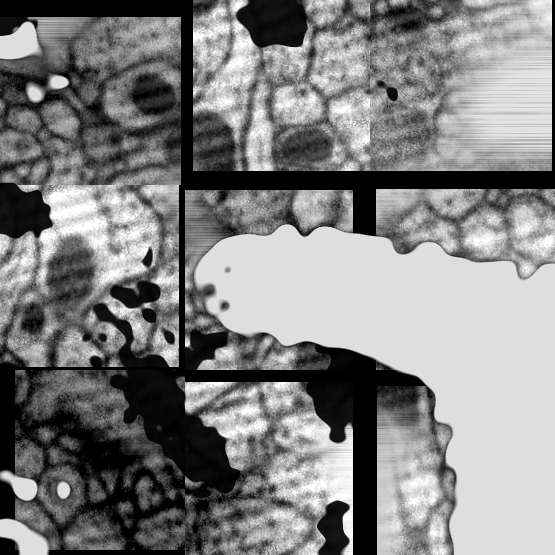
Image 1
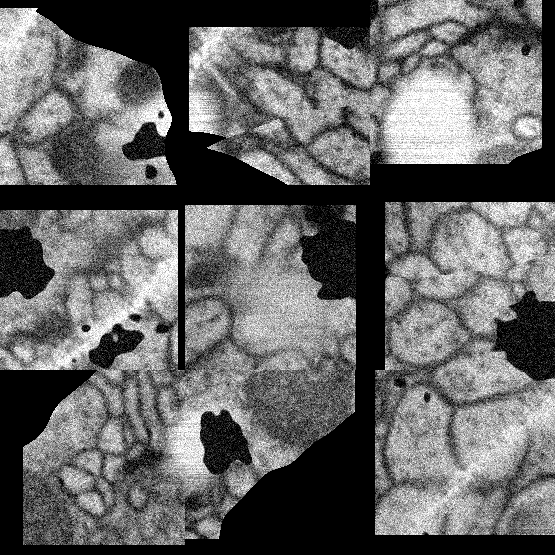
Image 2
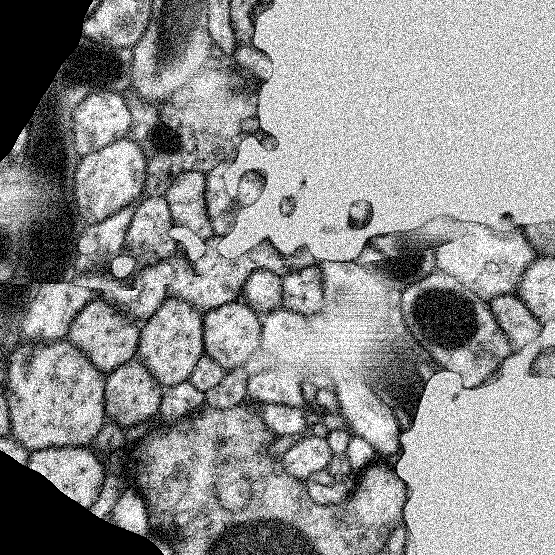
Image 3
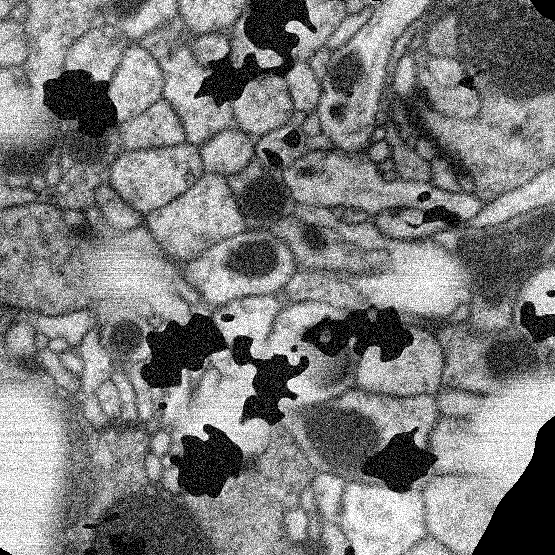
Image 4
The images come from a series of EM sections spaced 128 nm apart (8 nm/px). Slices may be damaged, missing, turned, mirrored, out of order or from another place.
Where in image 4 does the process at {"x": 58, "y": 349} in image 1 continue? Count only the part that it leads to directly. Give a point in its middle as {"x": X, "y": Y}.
{"x": 137, "y": 84}

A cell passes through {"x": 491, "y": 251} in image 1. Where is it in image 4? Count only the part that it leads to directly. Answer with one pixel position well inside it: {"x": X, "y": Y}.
{"x": 230, "y": 151}

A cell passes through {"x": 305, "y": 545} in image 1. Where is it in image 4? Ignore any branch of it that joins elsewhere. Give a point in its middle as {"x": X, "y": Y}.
{"x": 471, "y": 517}

